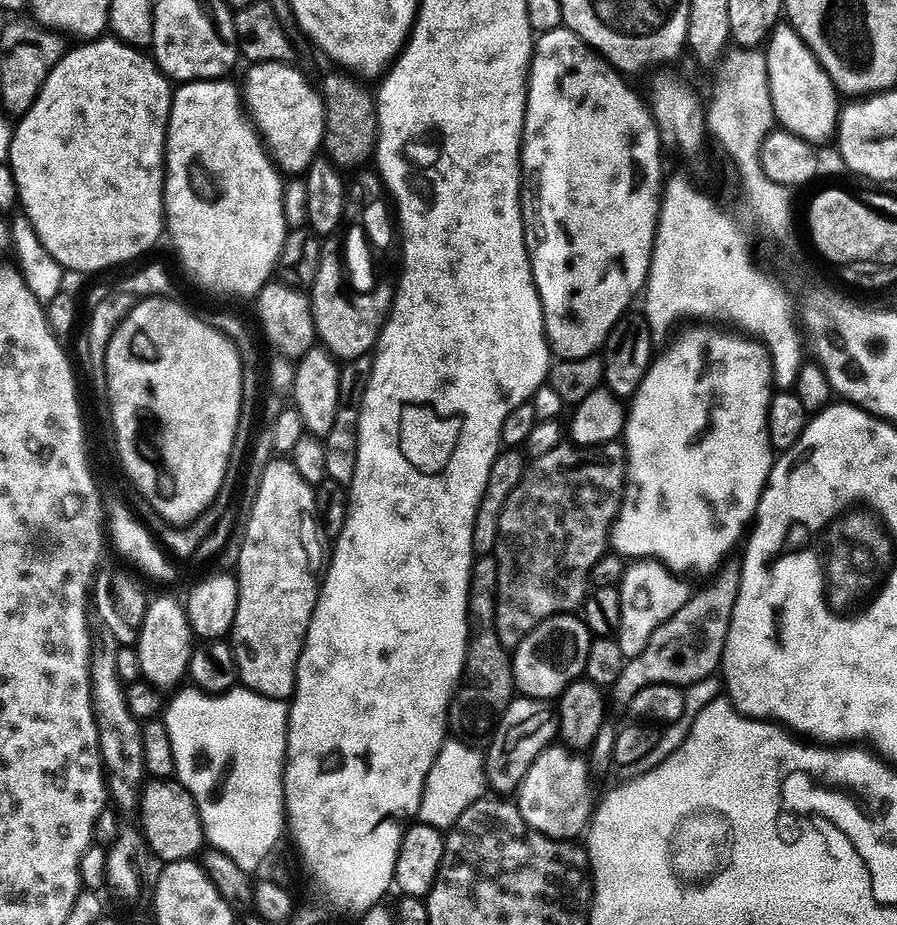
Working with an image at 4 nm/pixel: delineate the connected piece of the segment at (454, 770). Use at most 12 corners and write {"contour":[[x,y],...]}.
{"contour":[[445,739],[426,774],[419,823],[454,828],[488,778],[481,749]]}

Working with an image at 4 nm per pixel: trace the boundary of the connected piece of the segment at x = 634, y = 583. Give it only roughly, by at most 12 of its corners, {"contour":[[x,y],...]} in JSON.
{"contour":[[651,558],[625,567],[618,585],[625,658],[688,601],[671,568]]}

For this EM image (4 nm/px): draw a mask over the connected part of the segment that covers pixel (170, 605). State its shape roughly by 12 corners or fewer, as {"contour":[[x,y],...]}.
{"contour":[[149,599],[136,653],[162,690],[185,679],[194,647],[184,605]]}

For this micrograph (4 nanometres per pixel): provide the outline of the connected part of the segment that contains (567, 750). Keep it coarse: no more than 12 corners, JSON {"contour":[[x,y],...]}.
{"contour":[[543,748],[514,803],[534,830],[572,842],[592,819],[594,773]]}

